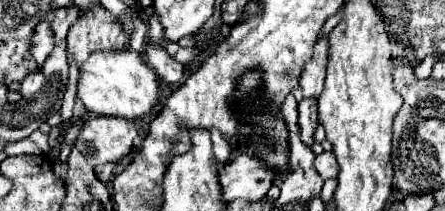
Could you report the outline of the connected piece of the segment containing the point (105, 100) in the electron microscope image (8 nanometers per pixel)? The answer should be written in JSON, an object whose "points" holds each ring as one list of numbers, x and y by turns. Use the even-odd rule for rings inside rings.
{"points":[[122,49,122,51,96,51,82,65,78,79,78,97,84,107,96,115,106,117,124,117,136,119,152,111,160,95,160,81,154,69,142,61,140,53]]}

